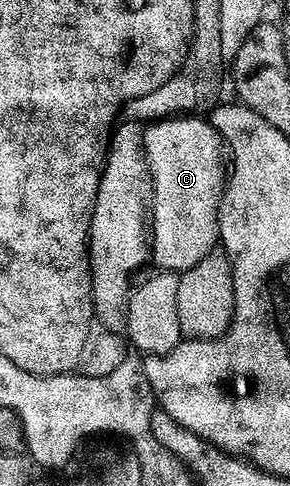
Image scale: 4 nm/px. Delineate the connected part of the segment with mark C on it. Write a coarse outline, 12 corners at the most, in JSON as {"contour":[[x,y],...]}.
{"contour":[[210,120],[143,130],[151,259],[182,273],[219,243],[225,142]]}

